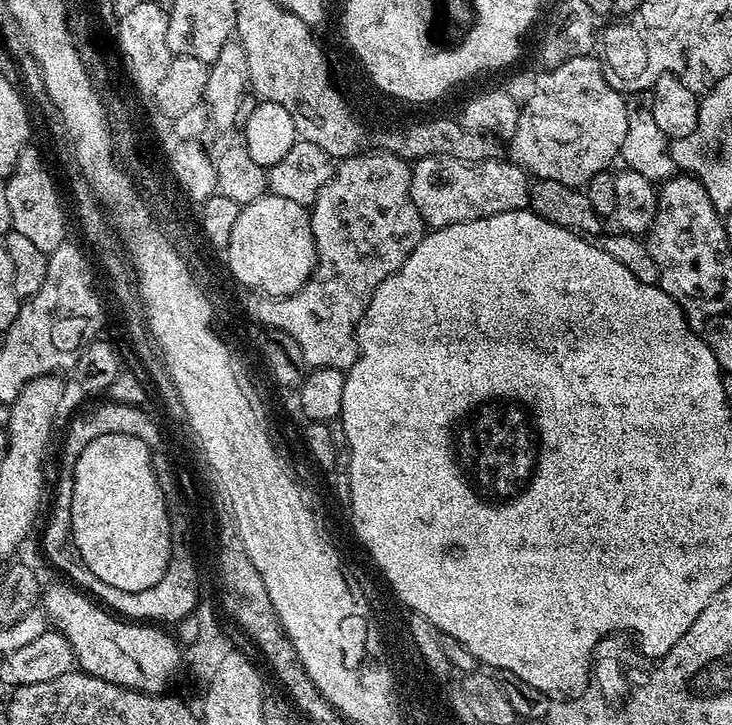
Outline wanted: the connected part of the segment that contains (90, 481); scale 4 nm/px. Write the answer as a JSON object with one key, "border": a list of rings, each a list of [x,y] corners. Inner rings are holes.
{"border":[[[102,433],[82,451],[73,470],[73,542],[80,556],[110,586],[127,592],[150,590],[166,574],[172,557],[173,521],[152,468],[153,451],[130,434]]]}

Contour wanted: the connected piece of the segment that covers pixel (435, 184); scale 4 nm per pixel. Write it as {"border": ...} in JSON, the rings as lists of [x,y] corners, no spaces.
{"border":[[[427,156],[415,161],[411,170],[410,198],[420,219],[432,230],[529,207],[529,177],[519,164],[504,158],[467,164],[449,156]]]}

